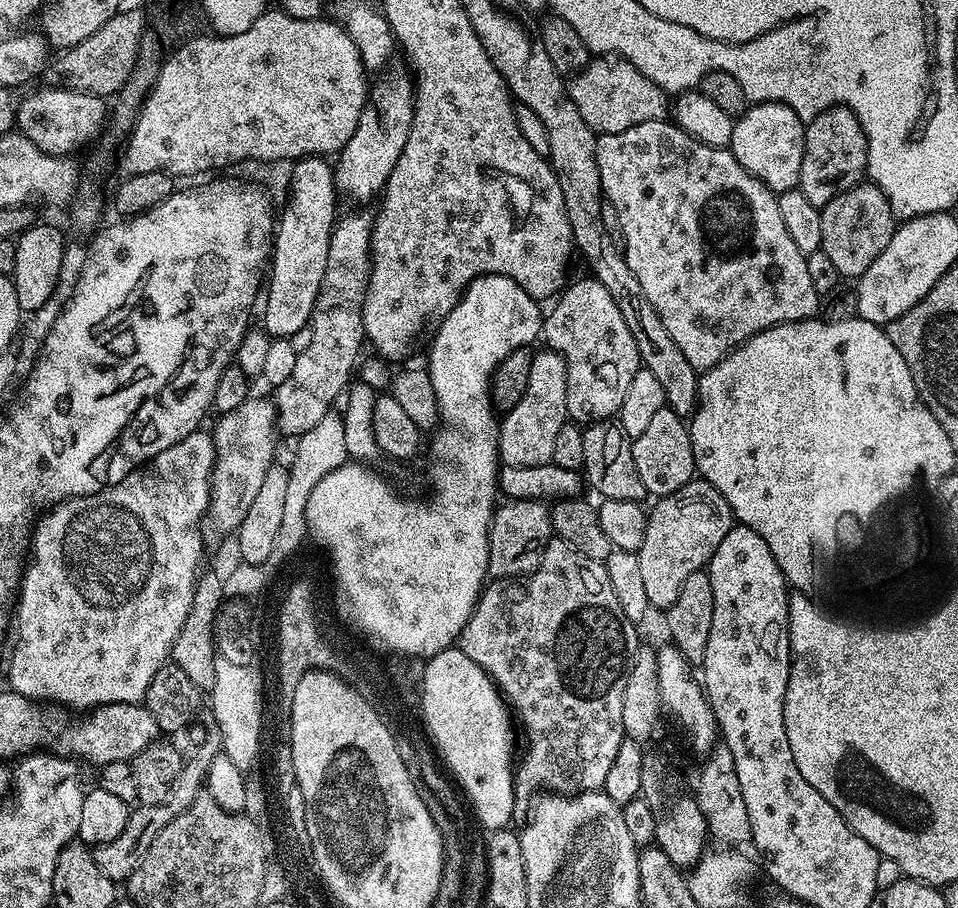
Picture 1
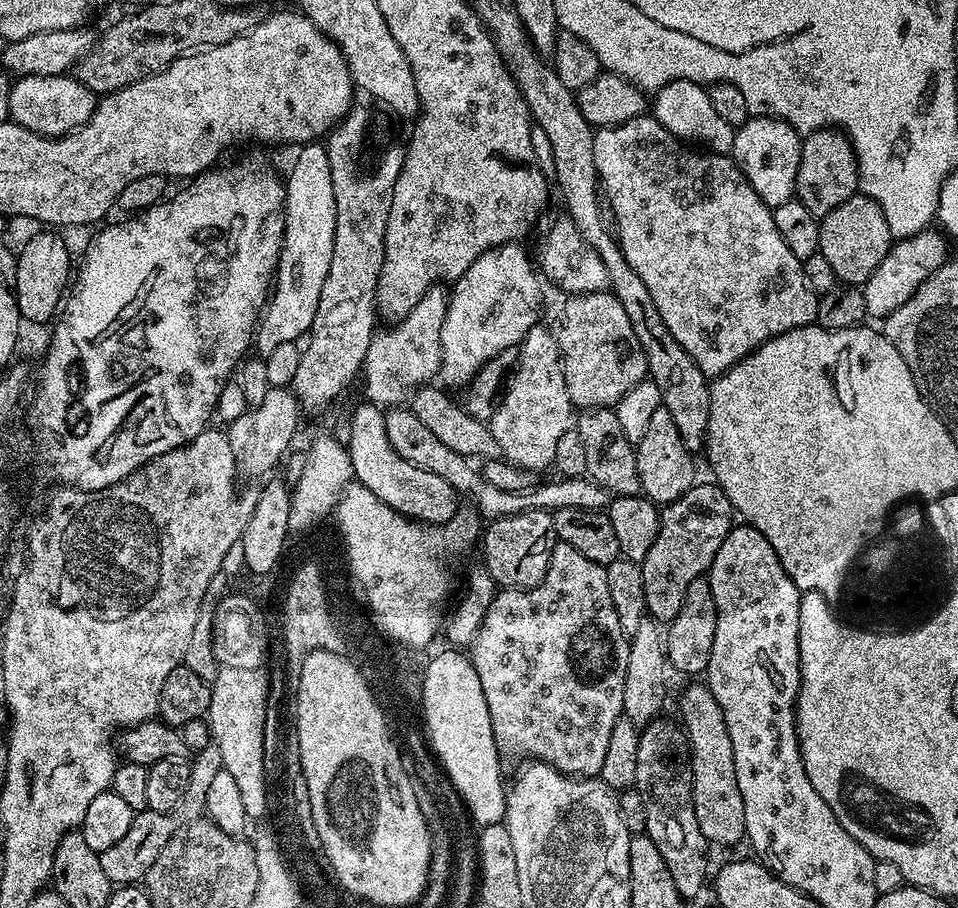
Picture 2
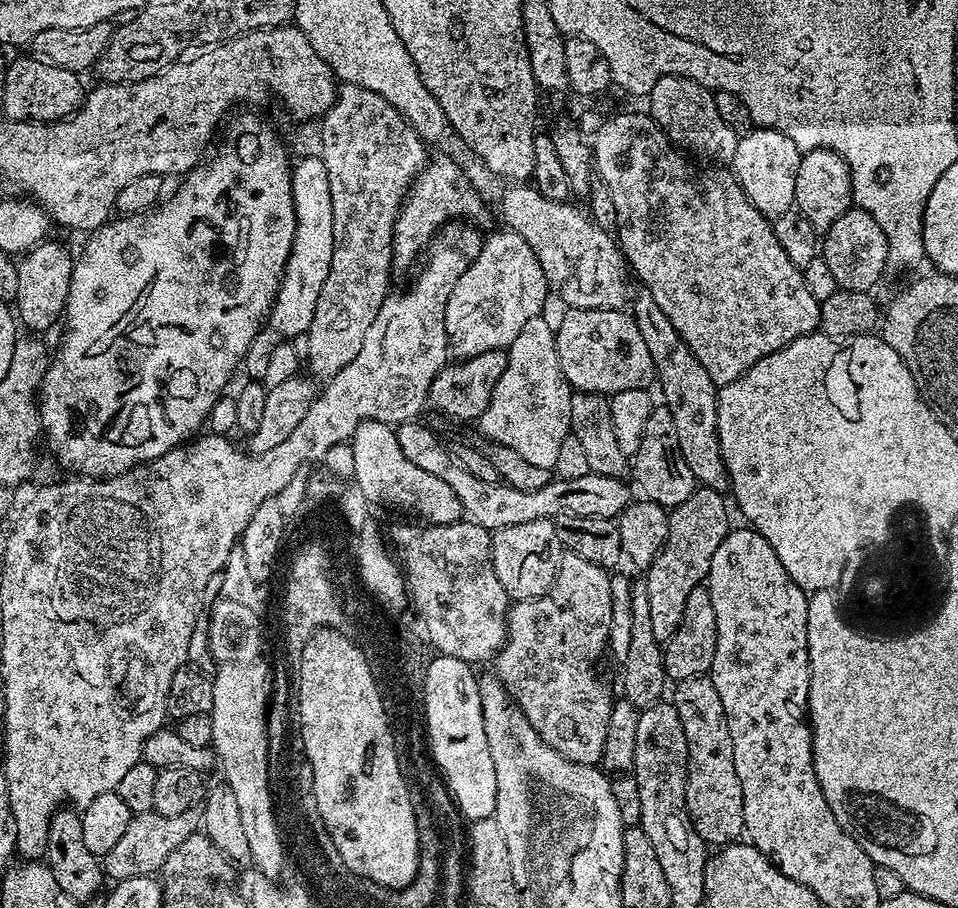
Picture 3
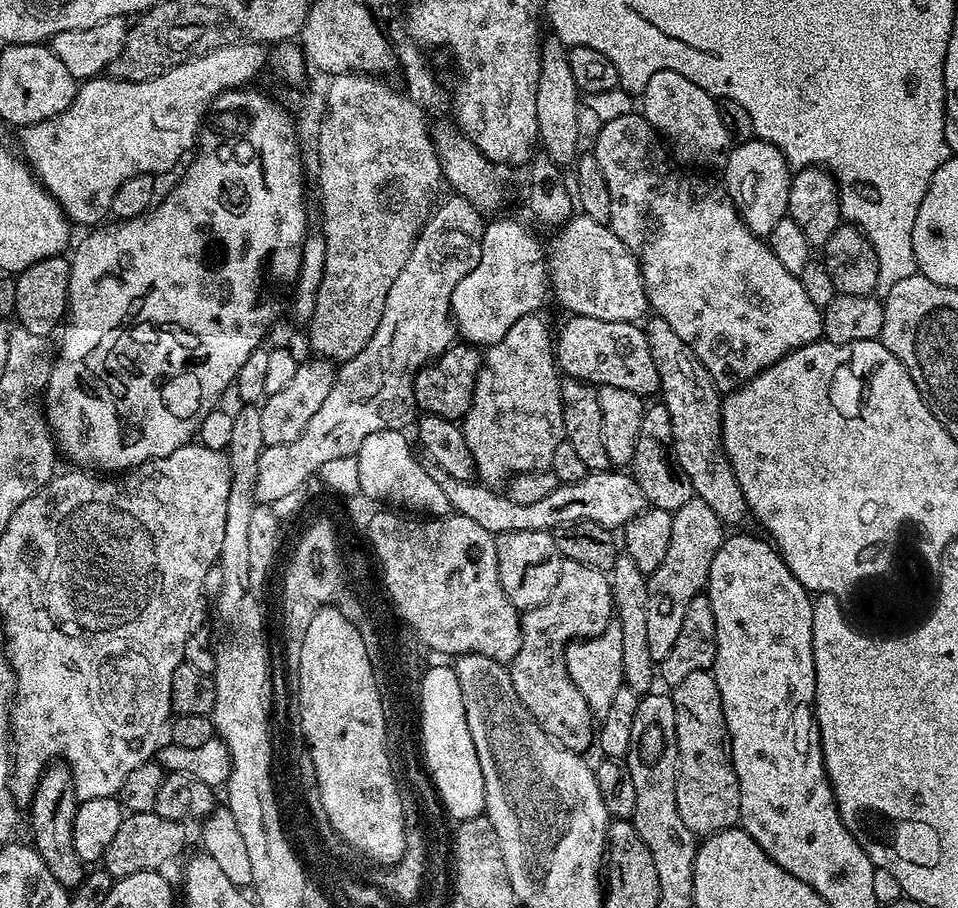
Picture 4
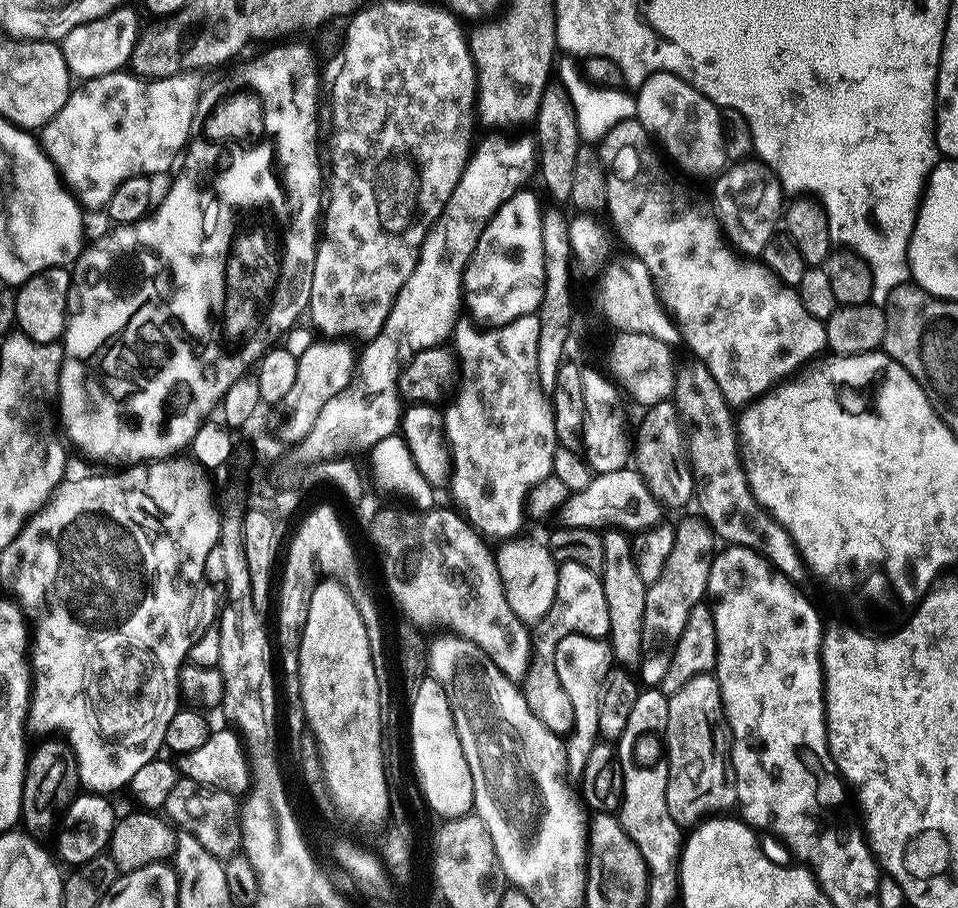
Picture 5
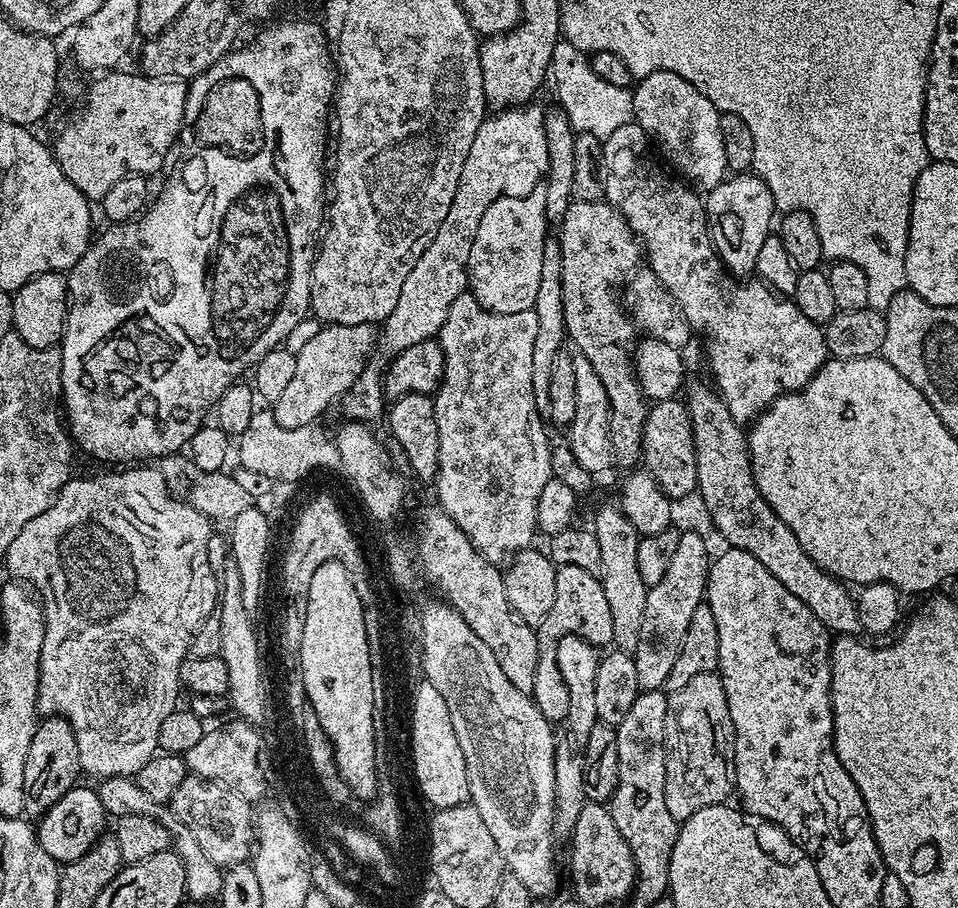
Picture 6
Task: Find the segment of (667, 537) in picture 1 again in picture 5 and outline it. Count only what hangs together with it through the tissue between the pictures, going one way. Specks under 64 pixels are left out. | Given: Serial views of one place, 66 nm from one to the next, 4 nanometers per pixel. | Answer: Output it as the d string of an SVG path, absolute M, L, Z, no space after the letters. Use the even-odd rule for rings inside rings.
M699 515L688 516L681 524L679 522L675 525L674 544L669 557L666 558L666 564L658 580L648 585L646 594L642 626L644 649L638 669L638 680L641 685L658 686L662 678L666 678L666 669L670 666L670 658L674 658L678 638L682 638L686 618L690 618L690 610L694 610L694 606L705 599L712 557L717 551L718 537L709 528L707 521Z

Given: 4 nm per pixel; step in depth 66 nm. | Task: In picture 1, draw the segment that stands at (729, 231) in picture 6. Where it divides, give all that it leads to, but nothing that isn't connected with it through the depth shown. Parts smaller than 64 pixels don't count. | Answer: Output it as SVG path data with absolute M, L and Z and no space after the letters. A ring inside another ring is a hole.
M776 101L764 103L753 103L745 112L735 117L732 125L732 142L730 150L734 158L747 172L754 174L774 193L788 192L797 187L800 182L800 171L802 170L802 154L804 153L804 126L805 121L798 118L788 105L779 104Z

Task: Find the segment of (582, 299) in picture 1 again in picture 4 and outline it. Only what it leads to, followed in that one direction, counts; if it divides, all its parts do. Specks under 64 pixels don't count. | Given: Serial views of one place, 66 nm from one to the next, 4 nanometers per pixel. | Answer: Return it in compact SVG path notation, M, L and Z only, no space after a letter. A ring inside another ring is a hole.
M569 315L554 340L554 355L559 371L565 377L605 388L618 386L641 398L655 393L660 387L658 370L650 354L643 327L633 322L606 322L602 318Z

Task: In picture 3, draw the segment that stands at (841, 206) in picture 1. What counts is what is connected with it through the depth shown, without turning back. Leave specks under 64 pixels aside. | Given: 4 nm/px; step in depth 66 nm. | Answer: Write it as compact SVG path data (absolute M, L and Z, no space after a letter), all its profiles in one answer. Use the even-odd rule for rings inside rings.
M855 206L849 207L822 236L822 255L830 274L834 274L837 287L869 293L888 261L888 246L872 217Z

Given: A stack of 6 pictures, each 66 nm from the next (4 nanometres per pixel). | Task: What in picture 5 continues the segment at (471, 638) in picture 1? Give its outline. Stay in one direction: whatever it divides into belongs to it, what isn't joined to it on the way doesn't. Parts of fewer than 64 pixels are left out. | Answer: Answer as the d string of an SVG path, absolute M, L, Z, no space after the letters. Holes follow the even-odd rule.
M563 561L557 567L558 586L550 610L534 626L532 638L532 660L522 681L522 691L530 710L551 732L571 733L575 722L574 707L570 696L562 688L555 669L554 654L558 642L565 636L574 634L607 637L610 633L610 610L606 606L606 594L602 590L599 575L578 562Z

